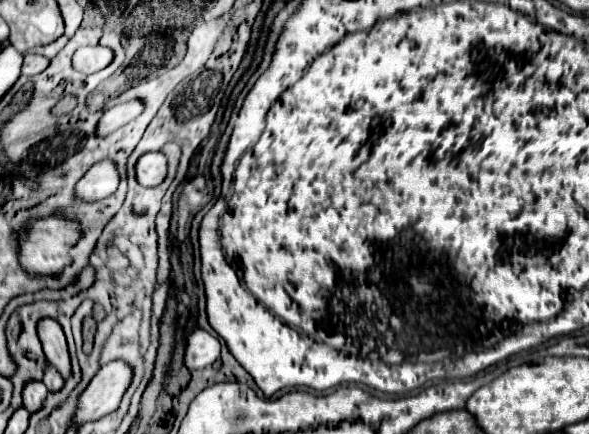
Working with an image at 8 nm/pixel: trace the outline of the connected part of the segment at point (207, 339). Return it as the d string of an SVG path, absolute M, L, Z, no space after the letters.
M195 329L187 337L187 345L185 345L185 353L183 353L183 365L189 371L205 369L219 359L219 351L221 351L221 345L213 335L209 335L203 329Z

